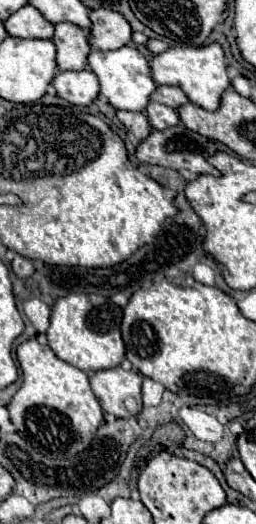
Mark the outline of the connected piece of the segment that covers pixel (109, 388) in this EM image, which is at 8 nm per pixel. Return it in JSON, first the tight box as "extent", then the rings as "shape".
{"extent":[91,367,141,417],"shape":[[[121,367],[95,371],[91,375],[91,389],[99,399],[103,411],[115,417],[133,417],[141,411],[141,375]]]}

